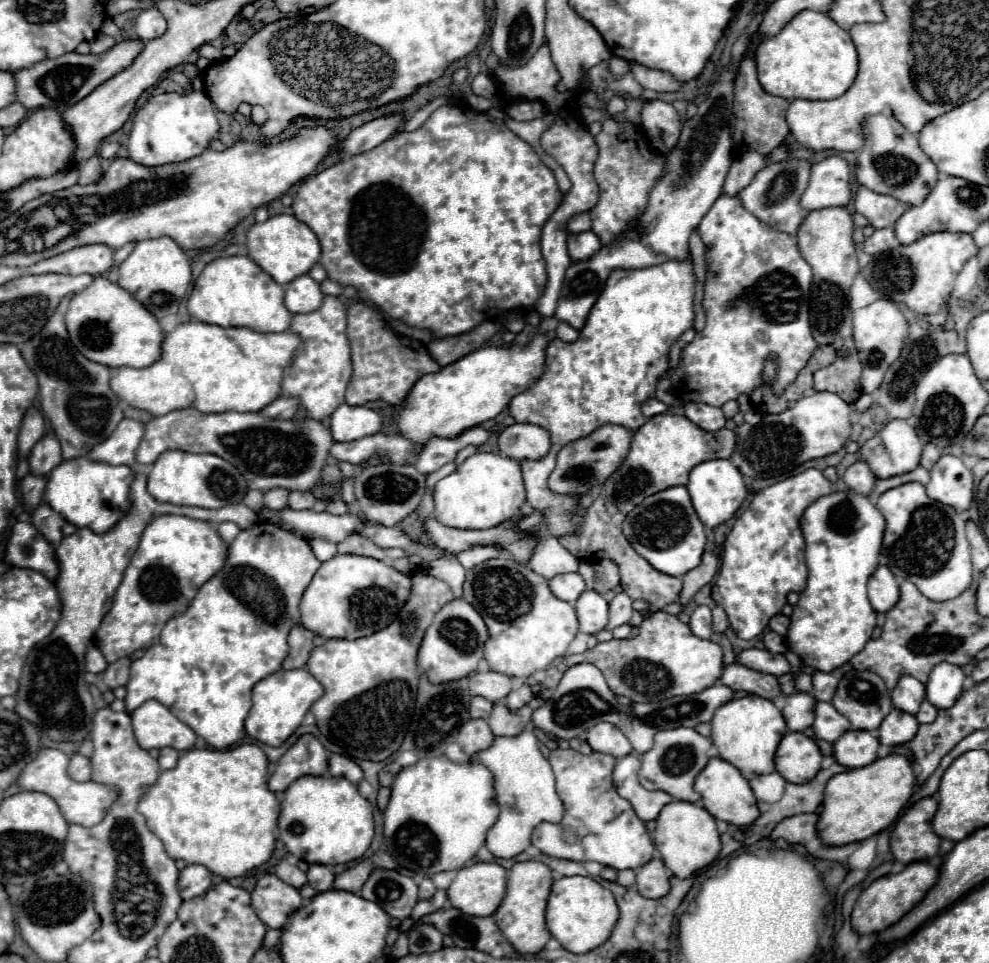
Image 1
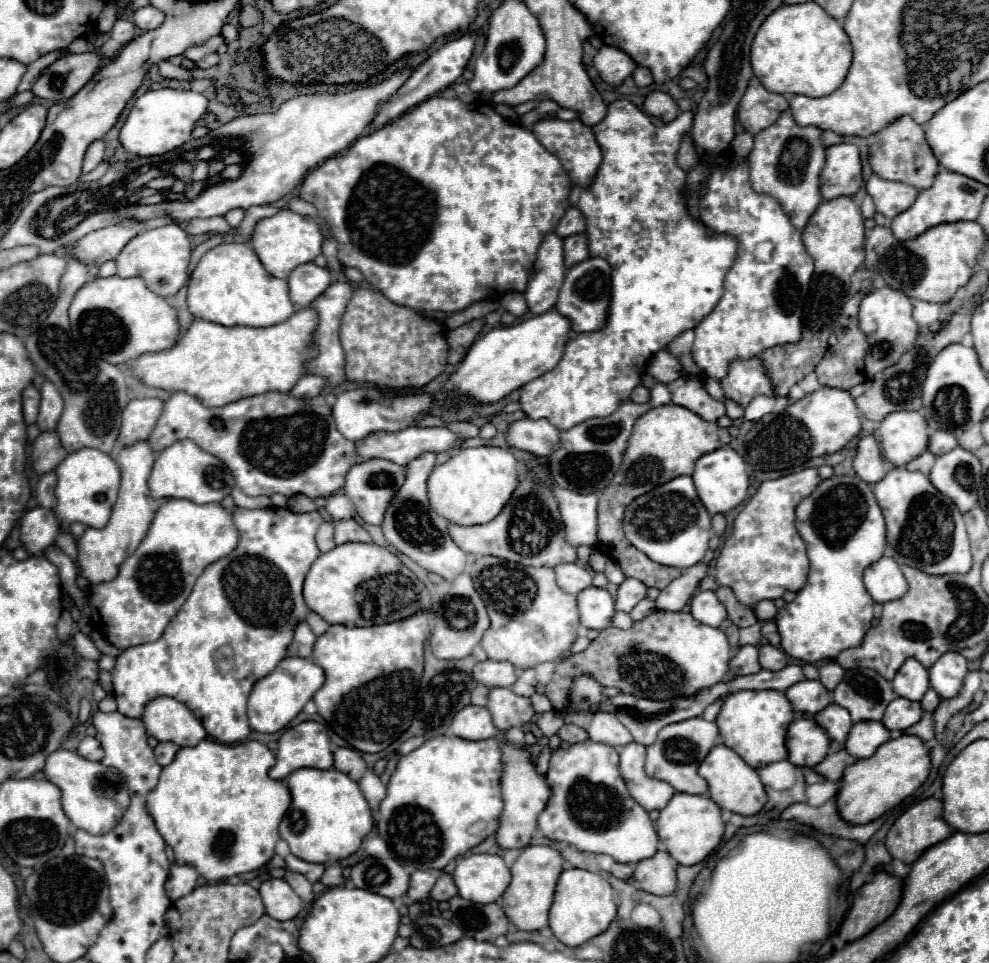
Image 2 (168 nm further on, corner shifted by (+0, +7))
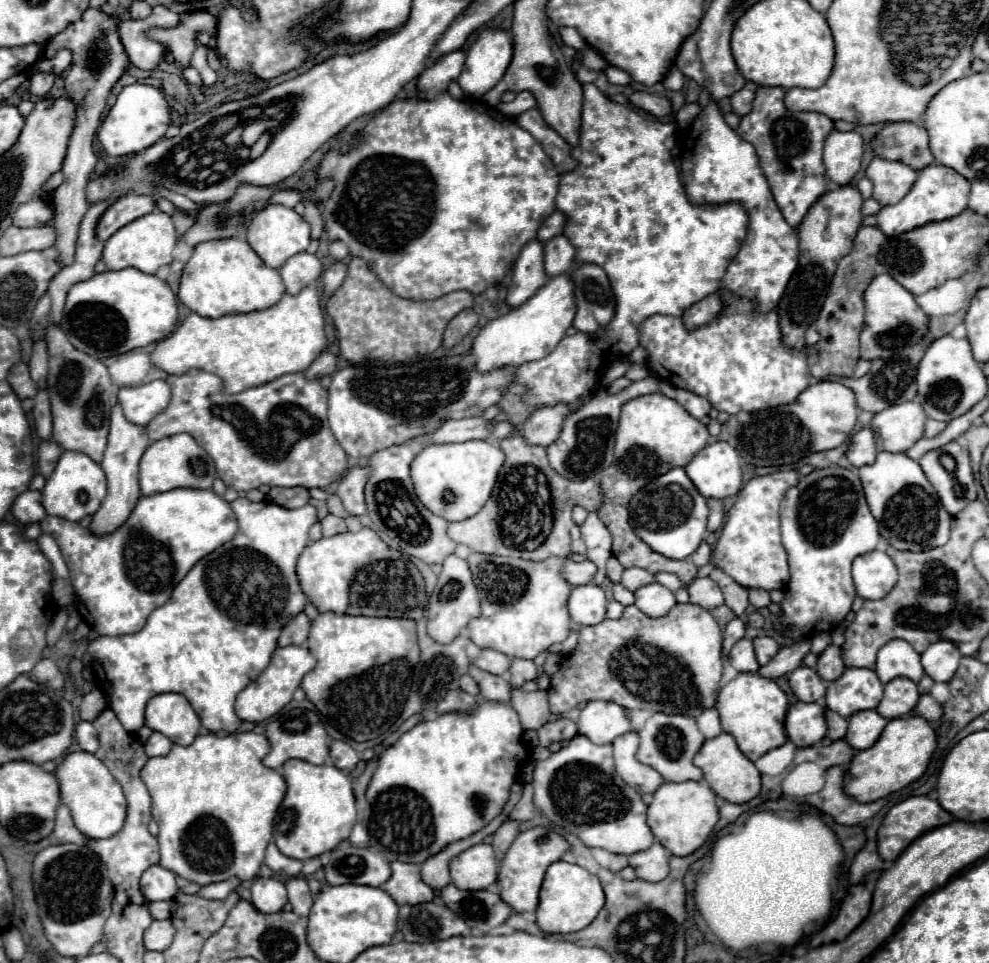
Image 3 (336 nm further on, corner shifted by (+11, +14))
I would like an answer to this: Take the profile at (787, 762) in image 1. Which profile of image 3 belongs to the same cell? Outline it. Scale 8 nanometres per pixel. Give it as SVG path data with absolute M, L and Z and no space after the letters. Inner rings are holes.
M794 703L786 713L786 737L796 747L810 747L826 735L824 707L818 703Z

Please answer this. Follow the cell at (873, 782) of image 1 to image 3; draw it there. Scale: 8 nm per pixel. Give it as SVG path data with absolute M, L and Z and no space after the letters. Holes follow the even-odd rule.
M918 715L892 719L884 727L880 739L870 749L864 749L854 755L844 777L844 793L856 797L856 801L872 803L894 791L900 791L926 771L934 749L936 749L936 731L926 719Z

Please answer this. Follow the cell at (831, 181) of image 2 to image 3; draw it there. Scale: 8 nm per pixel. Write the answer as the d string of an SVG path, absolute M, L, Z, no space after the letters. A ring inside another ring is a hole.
M832 131L824 143L826 179L834 185L846 185L860 171L864 141L856 131Z

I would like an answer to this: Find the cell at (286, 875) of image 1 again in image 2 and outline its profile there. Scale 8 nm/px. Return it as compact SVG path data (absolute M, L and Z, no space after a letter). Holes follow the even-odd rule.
M285 872L285 880L287 880L287 884L297 892L297 896L299 896L303 902L311 904L311 902L315 900L313 884L311 884L305 876L299 876L299 874L293 874L293 872Z

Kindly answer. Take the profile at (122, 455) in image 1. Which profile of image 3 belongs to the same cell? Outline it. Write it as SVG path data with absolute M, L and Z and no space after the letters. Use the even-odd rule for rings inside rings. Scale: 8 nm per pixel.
M152 381L140 387L124 387L116 397L122 413L134 425L146 425L156 413L166 409L170 401L170 389L166 381Z

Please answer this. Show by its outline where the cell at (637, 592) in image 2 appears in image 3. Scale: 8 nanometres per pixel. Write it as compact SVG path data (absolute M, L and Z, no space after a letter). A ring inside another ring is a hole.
M638 567L624 569L622 579L620 579L620 583L622 583L628 591L632 591L632 593L634 593L636 589L640 589L640 587L652 583L652 581L654 581L654 575L648 573L648 571L644 571L644 569L638 569Z

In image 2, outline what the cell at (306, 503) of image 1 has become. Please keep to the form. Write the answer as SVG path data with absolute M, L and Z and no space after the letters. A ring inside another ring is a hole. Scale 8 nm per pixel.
M303 494L291 496L291 498L289 498L289 504L287 504L287 508L289 508L291 512L313 512L313 510L317 510L315 502L313 502L311 498L303 496Z

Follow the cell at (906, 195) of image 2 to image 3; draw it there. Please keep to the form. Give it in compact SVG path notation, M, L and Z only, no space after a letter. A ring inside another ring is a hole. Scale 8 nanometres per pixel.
M874 157L866 169L866 177L872 181L872 199L880 205L894 205L900 201L916 181L916 171L898 161L886 161Z

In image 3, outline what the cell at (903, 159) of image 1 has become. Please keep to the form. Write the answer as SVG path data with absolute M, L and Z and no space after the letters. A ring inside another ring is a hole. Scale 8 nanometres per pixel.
M910 121L888 123L872 139L870 145L872 145L872 151L876 157L900 161L916 171L928 167L934 161L930 149L928 149L926 129L916 123L910 123Z

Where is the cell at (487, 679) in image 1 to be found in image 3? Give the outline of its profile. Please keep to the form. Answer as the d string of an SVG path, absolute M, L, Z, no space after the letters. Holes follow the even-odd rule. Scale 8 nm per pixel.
M482 649L480 657L476 657L476 659L472 661L472 665L480 667L480 669L486 671L486 673L502 675L504 671L510 669L510 657L506 657L506 655L500 653L500 651L494 651L494 649Z

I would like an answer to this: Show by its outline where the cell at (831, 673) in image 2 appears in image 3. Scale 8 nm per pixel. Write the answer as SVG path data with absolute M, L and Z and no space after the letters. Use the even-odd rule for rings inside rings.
M828 645L826 651L822 655L818 655L818 665L816 671L820 673L820 679L824 681L834 681L842 675L842 671L846 669L842 657L840 657L840 647Z

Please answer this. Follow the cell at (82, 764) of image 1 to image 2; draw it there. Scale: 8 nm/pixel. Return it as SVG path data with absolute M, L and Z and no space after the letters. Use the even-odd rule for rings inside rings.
M85 736L79 744L79 754L83 758L89 758L89 760L101 760L103 758L103 748L99 744L97 738L91 738L91 736Z

